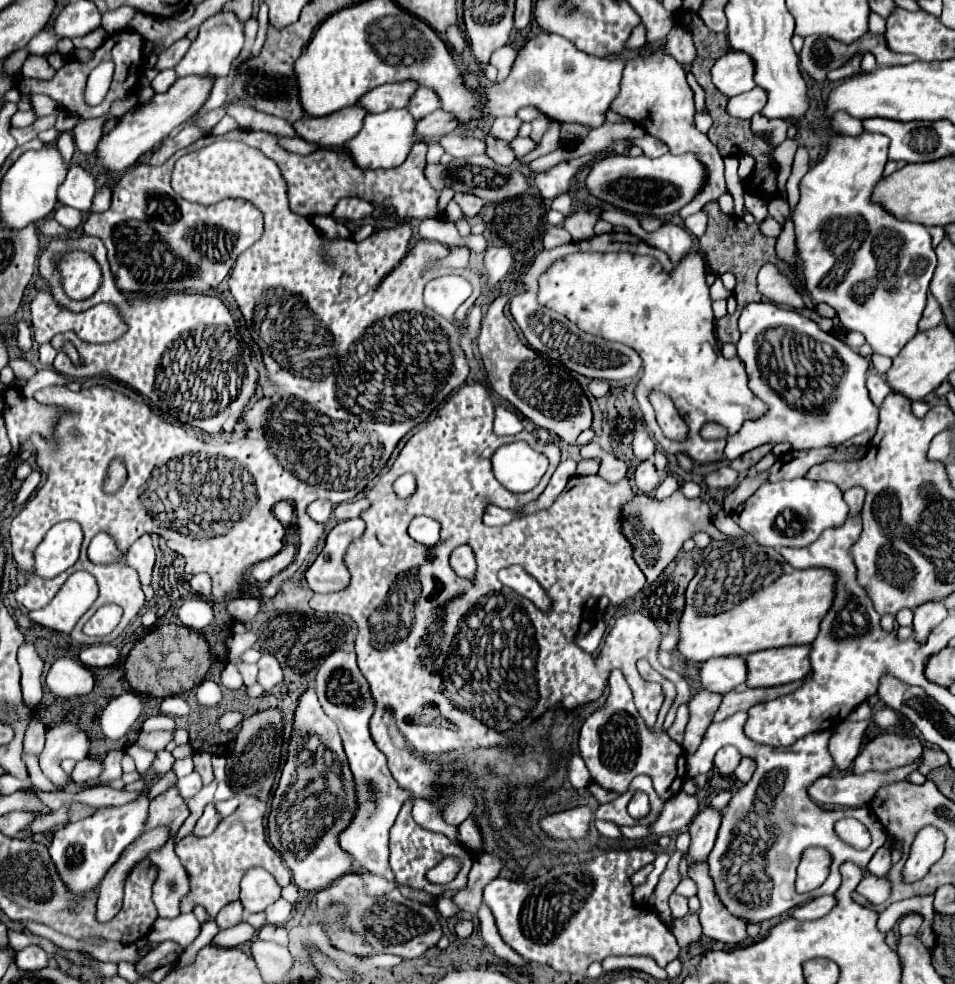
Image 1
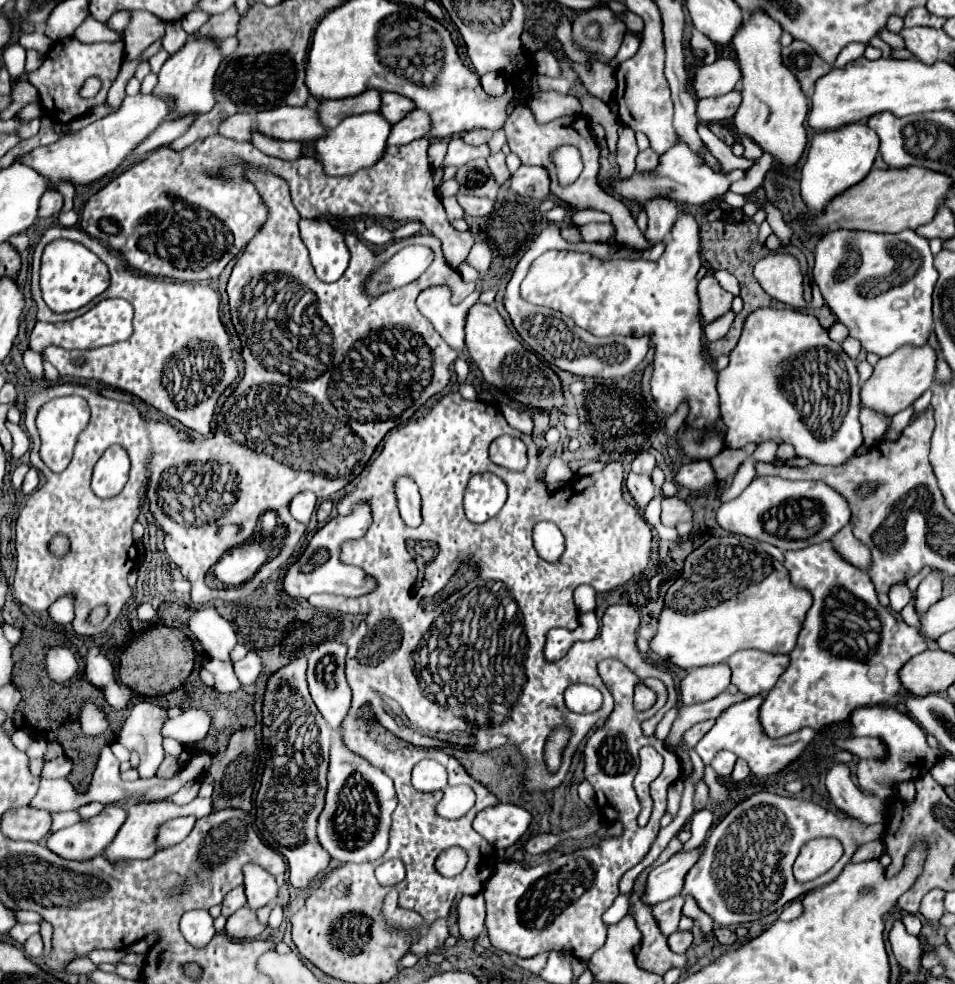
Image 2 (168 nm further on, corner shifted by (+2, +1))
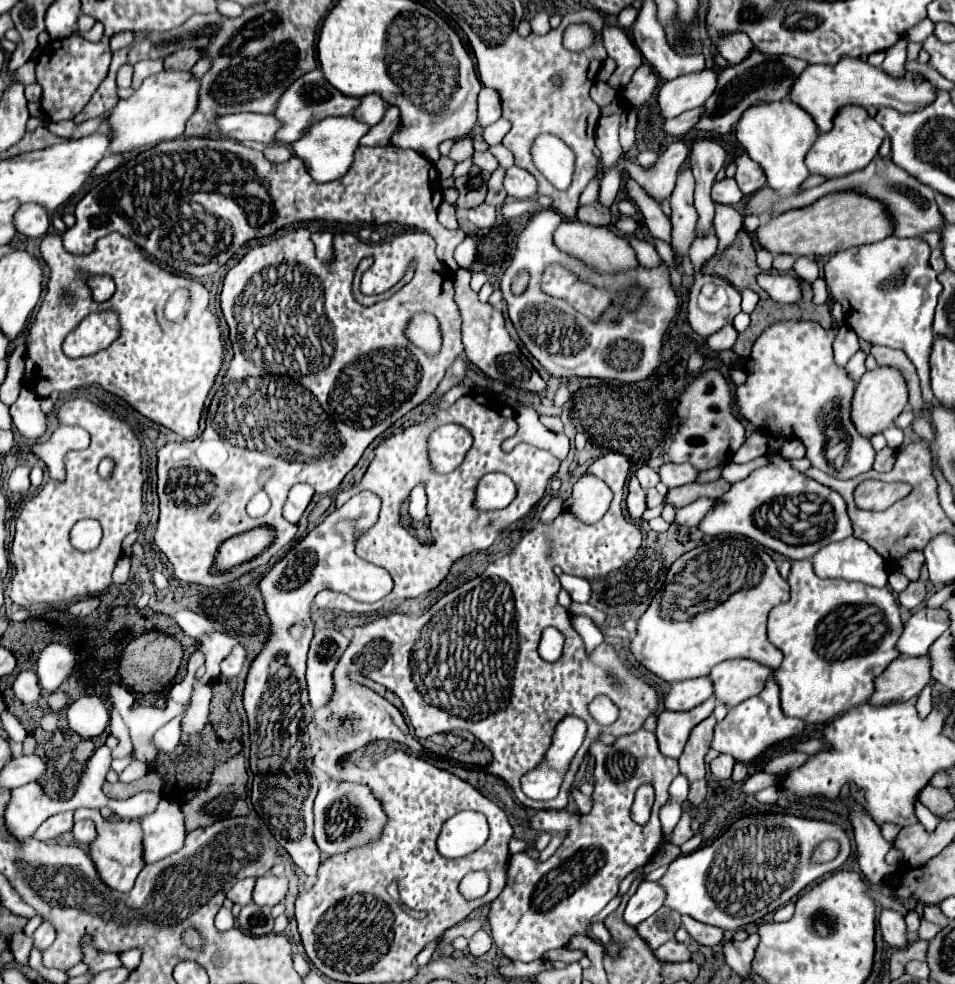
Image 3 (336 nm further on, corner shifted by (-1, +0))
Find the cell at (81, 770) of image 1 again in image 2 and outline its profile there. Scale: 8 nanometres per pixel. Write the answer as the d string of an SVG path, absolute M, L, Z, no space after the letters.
M56 757L52 761L46 761L42 765L42 773L40 777L50 777L50 779L56 779L56 777L66 777L72 769L72 763L66 759L66 757Z

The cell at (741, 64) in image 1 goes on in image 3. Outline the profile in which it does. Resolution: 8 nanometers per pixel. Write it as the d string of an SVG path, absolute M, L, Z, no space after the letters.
M705 68L697 74L683 74L675 80L663 82L657 92L657 102L663 118L679 116L687 110L699 108L717 90L719 74L713 68Z

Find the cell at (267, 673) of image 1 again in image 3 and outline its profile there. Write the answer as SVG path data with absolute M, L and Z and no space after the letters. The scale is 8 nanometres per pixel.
M235 646L233 652L221 662L221 672L223 672L223 676L227 676L227 678L235 678L235 676L241 672L245 660L247 660L247 652L245 652L245 648L243 648L243 646Z

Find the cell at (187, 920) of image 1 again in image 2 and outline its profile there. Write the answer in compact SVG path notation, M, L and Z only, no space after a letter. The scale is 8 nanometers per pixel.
M188 911L180 919L180 933L194 947L204 947L216 935L214 919L208 911Z

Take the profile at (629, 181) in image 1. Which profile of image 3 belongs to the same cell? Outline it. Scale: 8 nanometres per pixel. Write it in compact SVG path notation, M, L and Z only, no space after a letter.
M723 178L723 180L715 180L713 182L713 190L711 190L711 200L719 202L719 204L737 204L743 198L735 178Z

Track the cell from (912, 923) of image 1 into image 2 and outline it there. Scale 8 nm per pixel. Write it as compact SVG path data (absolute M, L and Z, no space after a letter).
M904 915L902 923L904 923L904 927L906 927L906 931L910 935L918 935L920 929L922 929L922 923L920 923L920 919L916 915Z

